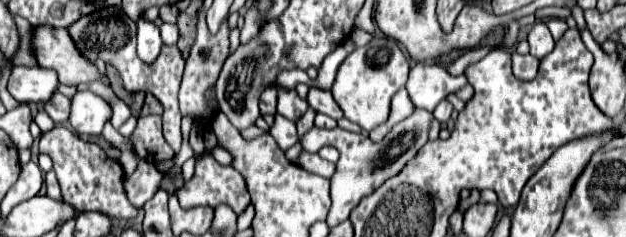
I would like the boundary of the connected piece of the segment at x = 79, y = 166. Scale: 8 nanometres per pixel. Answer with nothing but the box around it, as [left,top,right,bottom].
[39,125,139,221]

